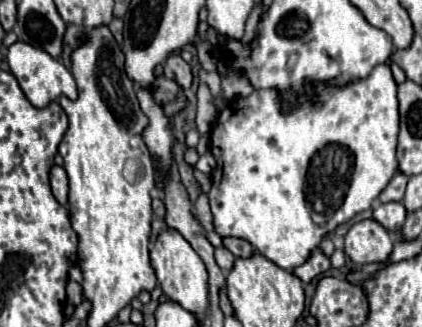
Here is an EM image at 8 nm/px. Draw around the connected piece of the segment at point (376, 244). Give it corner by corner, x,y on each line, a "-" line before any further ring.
372,218
356,222
344,238
344,252
354,264
384,262
392,254
392,246
390,232

